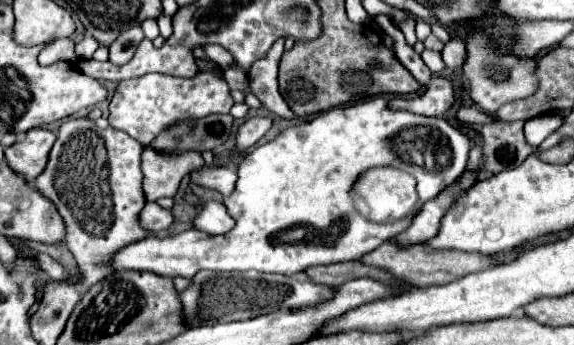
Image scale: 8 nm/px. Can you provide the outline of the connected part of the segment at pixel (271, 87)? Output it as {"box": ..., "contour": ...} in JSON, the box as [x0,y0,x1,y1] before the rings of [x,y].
{"box":[247,40,295,118],"contour":[[[277,40],[271,50],[255,60],[255,64],[251,64],[247,76],[249,76],[249,90],[261,100],[261,104],[275,116],[281,118],[295,118],[295,114],[289,110],[289,106],[285,104],[283,96],[277,90],[277,66],[283,54],[283,42],[285,40]]]}

